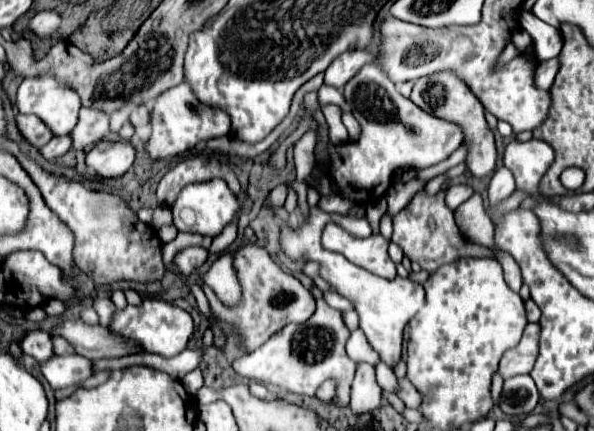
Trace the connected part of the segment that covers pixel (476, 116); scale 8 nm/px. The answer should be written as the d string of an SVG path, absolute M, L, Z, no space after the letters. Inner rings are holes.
M438 71L438 73L432 73L428 77L418 79L414 83L410 99L418 107L422 107L424 111L430 111L442 119L450 119L450 121L462 125L462 129L466 131L464 141L470 143L470 153L466 157L466 163L468 163L468 169L472 175L484 177L484 175L494 173L494 169L496 169L496 145L494 145L492 131L486 125L486 117L484 117L486 109L478 101L478 97L472 93L472 89L466 83L462 83L462 79L454 71Z

